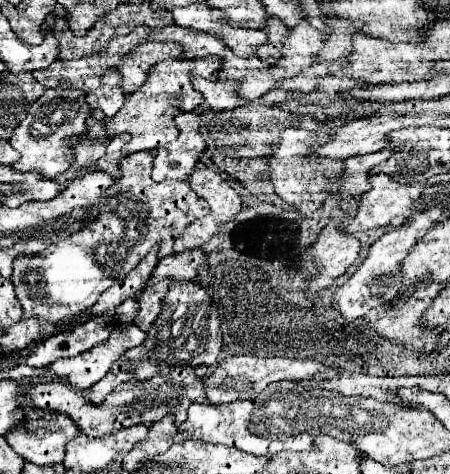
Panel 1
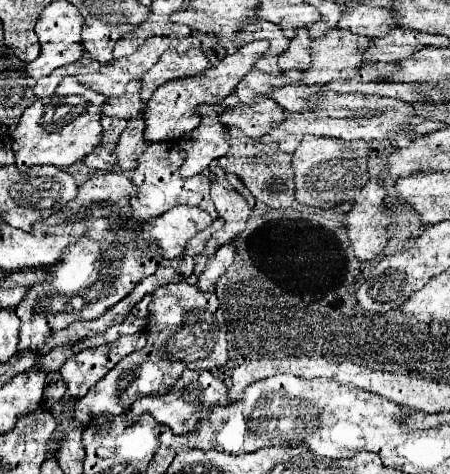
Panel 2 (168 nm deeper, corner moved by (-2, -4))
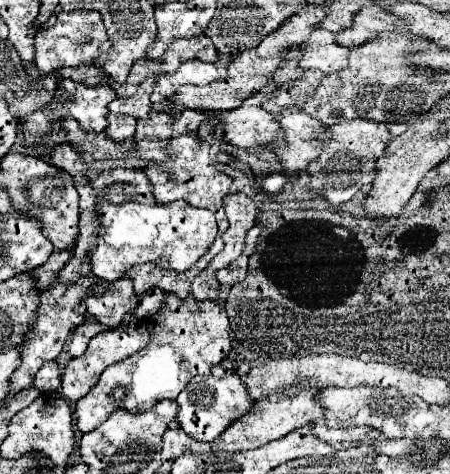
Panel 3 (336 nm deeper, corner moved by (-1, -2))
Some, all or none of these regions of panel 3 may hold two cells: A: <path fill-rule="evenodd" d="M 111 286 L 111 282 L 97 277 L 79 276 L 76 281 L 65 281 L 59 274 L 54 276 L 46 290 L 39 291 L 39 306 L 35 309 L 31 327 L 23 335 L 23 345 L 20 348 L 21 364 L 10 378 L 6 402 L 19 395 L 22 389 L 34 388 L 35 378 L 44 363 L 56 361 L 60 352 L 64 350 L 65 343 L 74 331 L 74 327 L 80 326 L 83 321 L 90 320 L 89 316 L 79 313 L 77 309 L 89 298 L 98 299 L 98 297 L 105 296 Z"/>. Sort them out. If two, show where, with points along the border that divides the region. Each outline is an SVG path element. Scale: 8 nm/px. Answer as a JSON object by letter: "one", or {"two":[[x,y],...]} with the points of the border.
{"A":"one"}

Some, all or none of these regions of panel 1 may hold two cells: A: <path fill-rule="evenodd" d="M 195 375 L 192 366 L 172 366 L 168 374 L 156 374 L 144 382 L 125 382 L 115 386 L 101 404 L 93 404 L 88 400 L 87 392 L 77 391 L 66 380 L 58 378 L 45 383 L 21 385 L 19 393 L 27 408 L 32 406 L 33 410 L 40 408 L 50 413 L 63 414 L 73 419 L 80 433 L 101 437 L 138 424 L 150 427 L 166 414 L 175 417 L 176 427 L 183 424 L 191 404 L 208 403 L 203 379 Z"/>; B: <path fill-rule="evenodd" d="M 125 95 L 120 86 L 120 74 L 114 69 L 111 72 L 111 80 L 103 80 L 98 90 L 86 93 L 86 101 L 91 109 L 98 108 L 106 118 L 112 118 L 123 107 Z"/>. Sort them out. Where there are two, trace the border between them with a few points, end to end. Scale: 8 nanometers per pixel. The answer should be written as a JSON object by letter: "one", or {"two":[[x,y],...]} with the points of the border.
{"A":"one","B":"one"}

